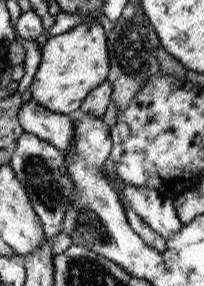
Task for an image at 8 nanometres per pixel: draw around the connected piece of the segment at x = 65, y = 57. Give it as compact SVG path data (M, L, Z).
M103 20L84 21L65 33L50 36L42 46L42 61L32 79L31 99L51 112L74 115L85 97L107 81L109 51L107 44L108 24Z

